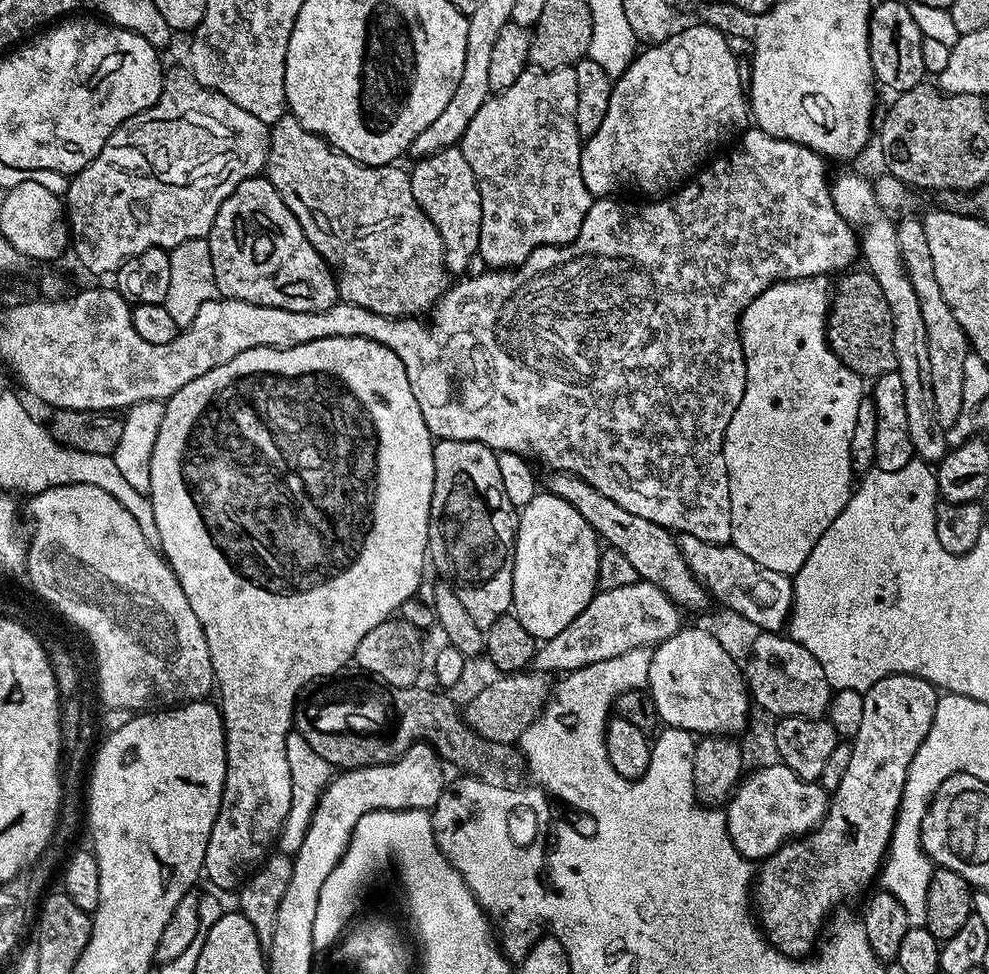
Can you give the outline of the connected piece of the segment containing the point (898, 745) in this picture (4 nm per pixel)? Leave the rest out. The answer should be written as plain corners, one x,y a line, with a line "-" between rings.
920,674
886,676
864,693
864,726
859,737
860,745
848,760
848,769
836,788
836,794
834,790
828,817
815,831
803,838
789,840
773,856
767,857
762,864
764,869
760,872
756,892
754,888
754,912
759,927
766,933
768,943
775,944
781,952
793,958
811,953
820,927
822,932
826,921
837,911
835,908
843,900
850,899
859,888
877,879
892,843
896,811
900,809
908,768
920,749
920,741
930,730
937,699
938,692
932,681

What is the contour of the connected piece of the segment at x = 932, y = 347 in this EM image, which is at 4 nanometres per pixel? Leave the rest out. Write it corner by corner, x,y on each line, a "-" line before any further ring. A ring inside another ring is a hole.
919,219
904,220
896,224
898,246
904,260
909,280
917,291
921,304
922,318
926,326
930,356
930,395
932,411
937,425
949,426
961,419
960,411
965,411
963,402
963,362
970,353
968,335
962,330
958,318
946,304
942,290
938,288
938,278
934,278
934,262
930,262
930,242
926,242
926,230

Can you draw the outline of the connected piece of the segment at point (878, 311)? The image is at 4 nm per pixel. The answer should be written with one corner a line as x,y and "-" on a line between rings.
867,270
846,272
839,279
840,285
835,285
832,306
828,310
828,345
834,350
834,354
838,354
838,358
861,378
877,378
897,371
894,322
882,286

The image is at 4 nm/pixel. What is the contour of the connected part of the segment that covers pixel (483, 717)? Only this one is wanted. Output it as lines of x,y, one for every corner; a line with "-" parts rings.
517,671
515,674
504,674
501,680
492,680
485,688
476,692
476,697
462,708
462,719
476,735
494,741
495,744
515,745
549,699
549,689
543,682
541,673

